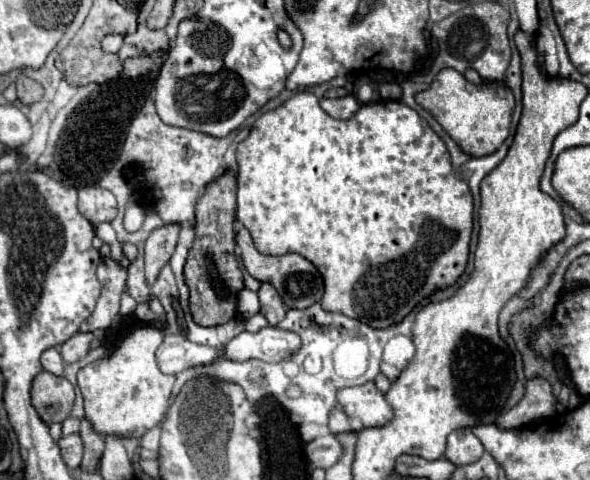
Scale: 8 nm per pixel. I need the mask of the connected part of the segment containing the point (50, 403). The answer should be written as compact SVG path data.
M41 371L33 379L31 403L47 425L55 421L61 423L63 419L67 419L73 401L75 401L75 391L65 377L57 377L53 373Z

